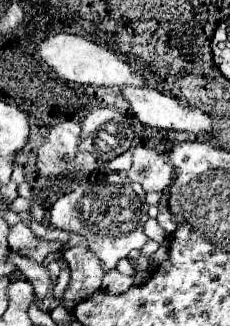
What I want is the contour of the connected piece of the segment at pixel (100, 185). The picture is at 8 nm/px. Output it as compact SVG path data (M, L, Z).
M125 174L97 176L61 196L49 210L49 222L53 228L81 234L89 242L89 250L101 260L103 272L109 272L117 266L117 260L127 258L147 242L147 236L143 234L147 222L145 192L135 182L129 182Z

